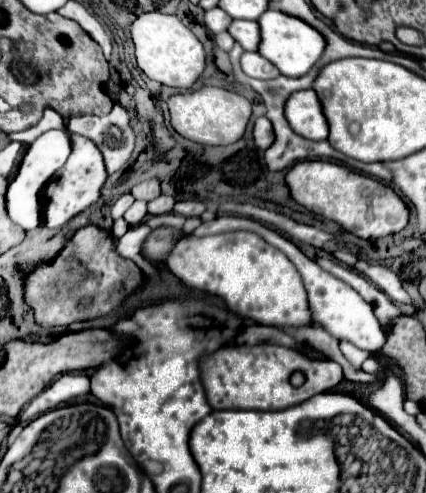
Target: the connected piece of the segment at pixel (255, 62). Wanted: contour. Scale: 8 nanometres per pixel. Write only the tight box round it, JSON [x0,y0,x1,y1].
[241,53,281,79]

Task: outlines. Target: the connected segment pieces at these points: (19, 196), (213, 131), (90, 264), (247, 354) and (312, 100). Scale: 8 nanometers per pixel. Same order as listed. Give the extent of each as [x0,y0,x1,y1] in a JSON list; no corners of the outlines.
[[7,129,71,229],[169,87,251,145],[25,225,141,327],[201,345,343,411],[285,89,329,141]]

